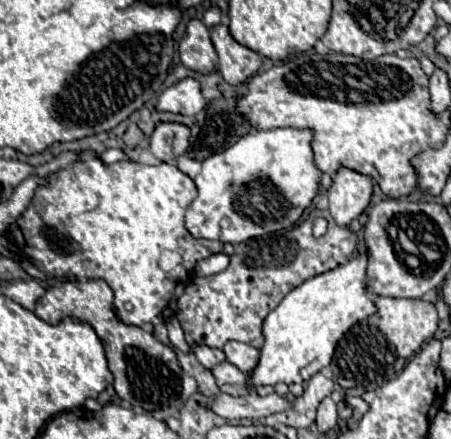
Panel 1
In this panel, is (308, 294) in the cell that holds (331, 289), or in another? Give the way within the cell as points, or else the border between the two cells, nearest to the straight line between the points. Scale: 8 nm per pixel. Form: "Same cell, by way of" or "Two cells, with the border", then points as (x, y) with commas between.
Same cell, by way of (320, 294)

